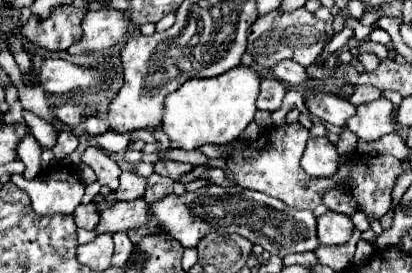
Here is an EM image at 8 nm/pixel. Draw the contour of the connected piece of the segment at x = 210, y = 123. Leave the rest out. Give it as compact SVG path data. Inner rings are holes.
M238 65L218 77L186 81L178 91L166 97L162 129L172 143L180 149L198 149L200 145L214 143L226 145L238 139L256 113L256 99L260 93L260 73L254 67Z

